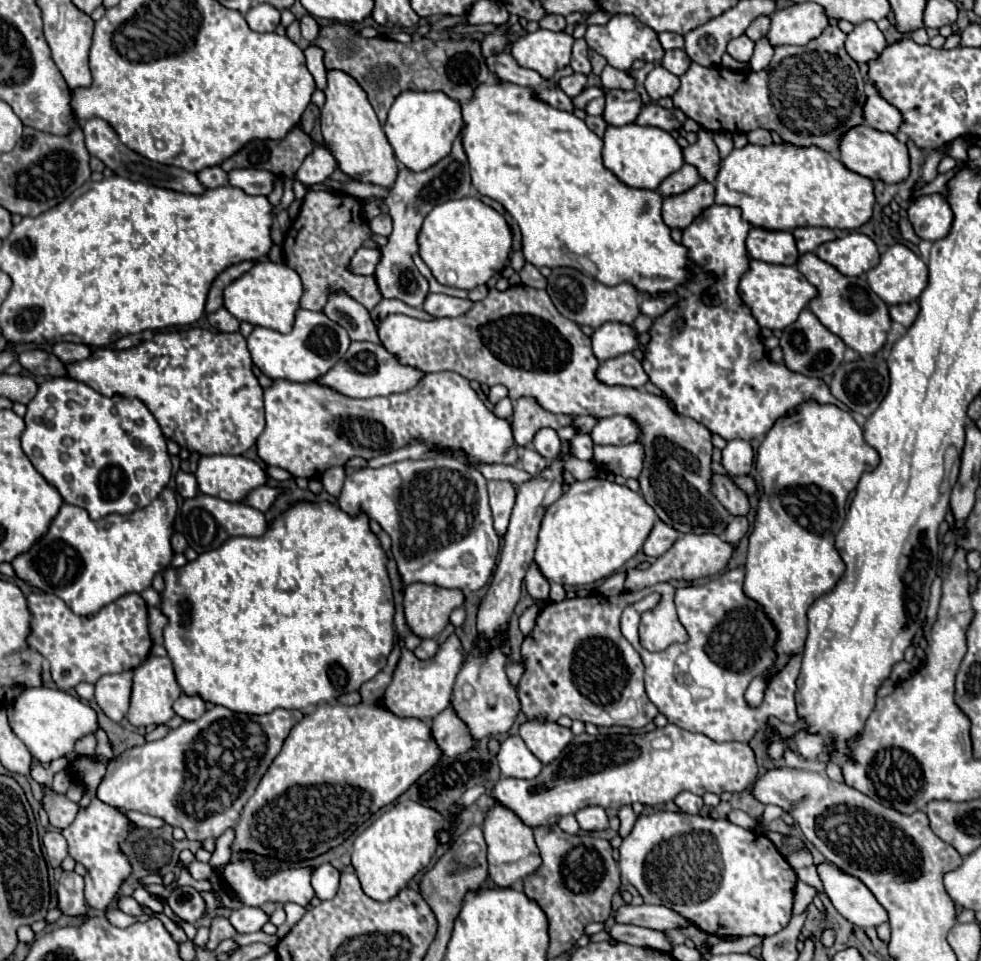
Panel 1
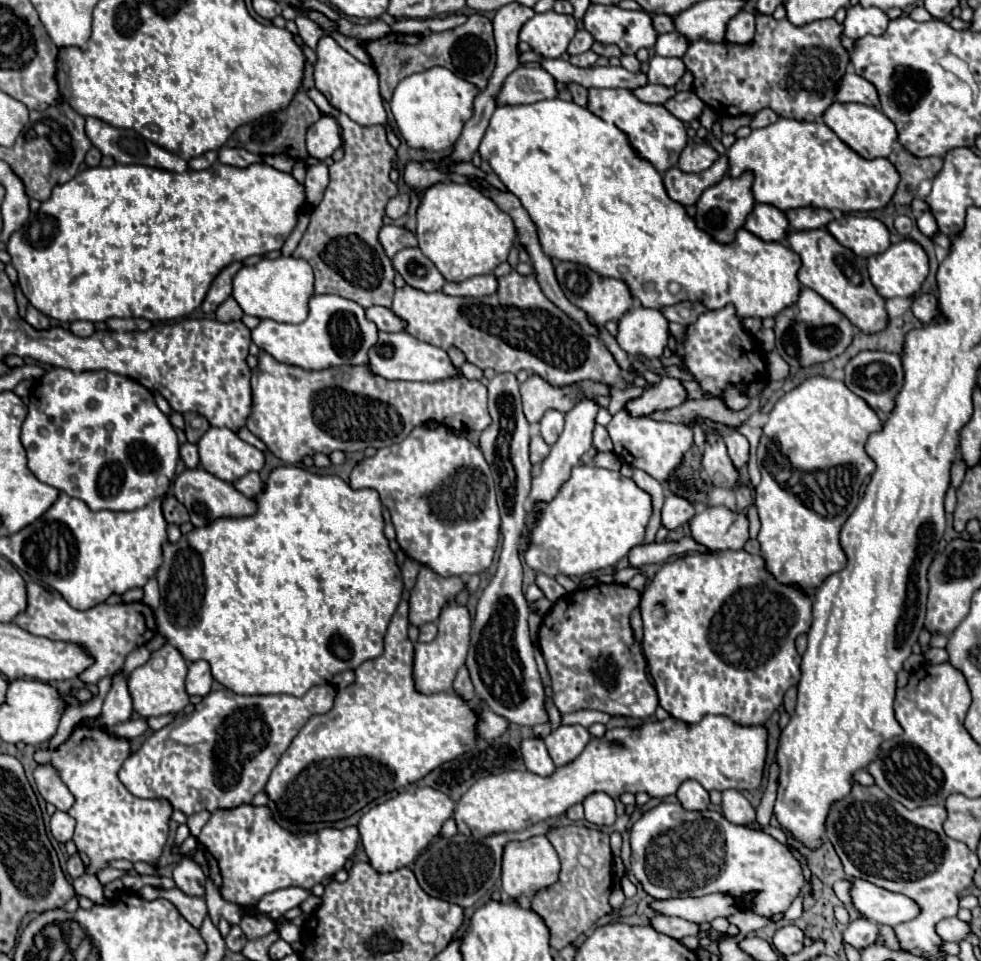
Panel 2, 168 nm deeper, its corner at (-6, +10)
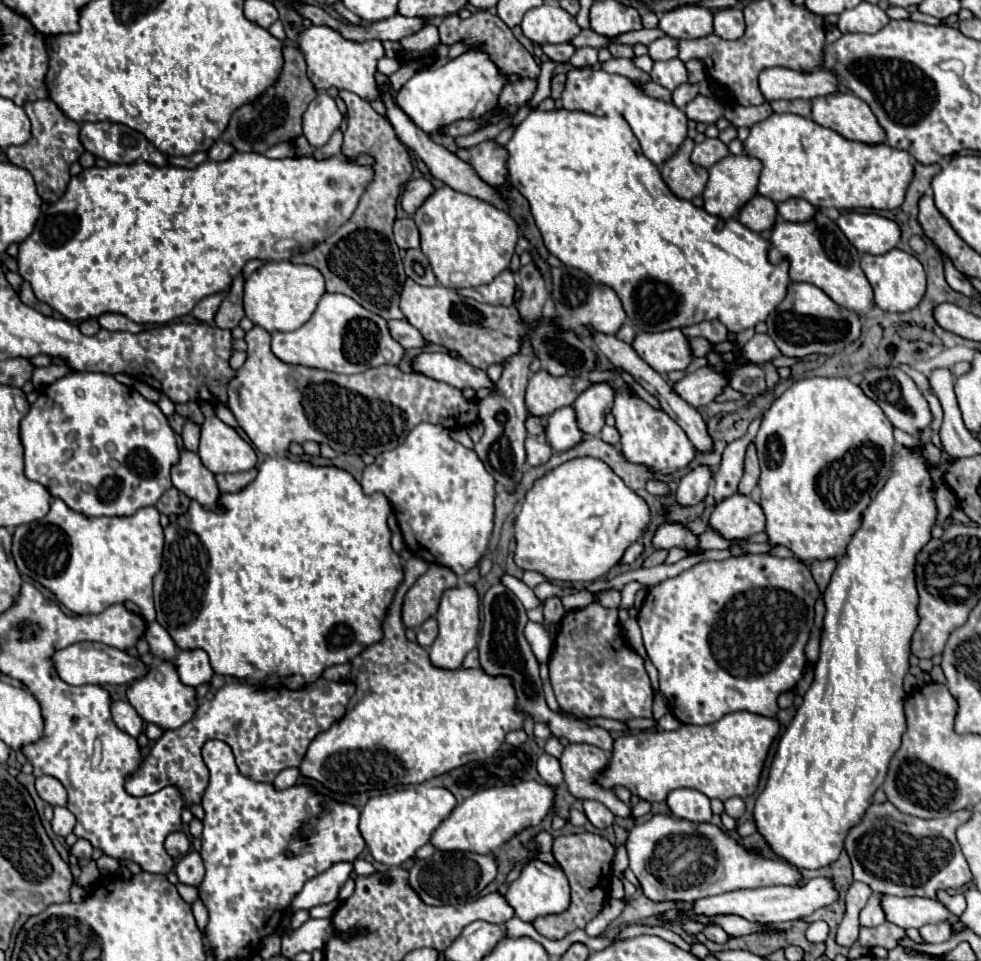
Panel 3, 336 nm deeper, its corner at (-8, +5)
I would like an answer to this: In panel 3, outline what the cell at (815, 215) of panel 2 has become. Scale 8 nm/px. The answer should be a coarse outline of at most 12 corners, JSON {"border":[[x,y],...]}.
{"border":[[787,199],[777,205],[785,221],[813,219],[815,207],[805,199]]}

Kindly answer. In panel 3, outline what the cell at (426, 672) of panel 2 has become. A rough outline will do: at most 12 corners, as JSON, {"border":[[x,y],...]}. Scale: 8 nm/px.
{"border":[[447,589],[429,651],[441,669],[461,667],[477,645],[477,589]]}

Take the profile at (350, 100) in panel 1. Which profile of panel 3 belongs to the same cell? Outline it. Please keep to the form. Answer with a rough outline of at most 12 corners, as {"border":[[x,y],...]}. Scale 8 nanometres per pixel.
{"border":[[331,27],[297,33],[315,89],[379,99],[381,41],[353,43]]}

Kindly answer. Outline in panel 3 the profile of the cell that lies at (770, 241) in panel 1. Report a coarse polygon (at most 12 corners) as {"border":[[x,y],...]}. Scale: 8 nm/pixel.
{"border":[[755,195],[737,219],[751,231],[769,231],[777,205]]}

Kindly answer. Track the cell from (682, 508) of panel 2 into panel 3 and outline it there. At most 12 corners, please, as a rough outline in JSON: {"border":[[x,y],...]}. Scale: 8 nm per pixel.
{"border":[[705,465],[681,477],[675,499],[683,507],[703,501],[711,483]]}

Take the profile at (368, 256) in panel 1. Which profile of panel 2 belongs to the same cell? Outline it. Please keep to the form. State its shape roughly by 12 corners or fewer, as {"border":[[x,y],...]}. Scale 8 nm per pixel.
{"border":[[383,226],[379,242],[389,258],[407,246],[417,246],[413,232]]}

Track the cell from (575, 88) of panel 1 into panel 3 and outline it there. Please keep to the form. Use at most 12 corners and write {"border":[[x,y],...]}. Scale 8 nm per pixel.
{"border":[[581,47],[569,63],[573,67],[597,65],[597,49]]}

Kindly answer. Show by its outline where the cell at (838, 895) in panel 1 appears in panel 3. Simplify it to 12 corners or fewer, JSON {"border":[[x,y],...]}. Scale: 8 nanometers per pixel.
{"border":[[885,895],[887,921],[907,929],[955,917],[941,901]]}

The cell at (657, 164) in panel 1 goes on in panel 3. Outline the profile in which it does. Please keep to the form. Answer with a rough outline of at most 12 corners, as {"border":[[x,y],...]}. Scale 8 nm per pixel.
{"border":[[571,69],[567,111],[613,109],[655,165],[687,135],[687,115],[603,69]]}

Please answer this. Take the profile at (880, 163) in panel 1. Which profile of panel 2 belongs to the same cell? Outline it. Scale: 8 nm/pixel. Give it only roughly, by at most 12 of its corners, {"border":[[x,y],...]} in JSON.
{"border":[[835,102],[823,122],[867,160],[889,158],[895,124],[873,106]]}

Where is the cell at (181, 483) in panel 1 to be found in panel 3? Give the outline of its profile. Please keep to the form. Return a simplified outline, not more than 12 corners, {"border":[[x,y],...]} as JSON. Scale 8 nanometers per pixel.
{"border":[[187,419],[181,437],[187,449],[199,447],[199,425]]}

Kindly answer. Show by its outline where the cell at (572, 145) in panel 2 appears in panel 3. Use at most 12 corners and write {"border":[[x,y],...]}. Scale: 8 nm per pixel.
{"border":[[623,117],[505,147],[551,255],[637,331],[785,297],[769,241],[679,199]]}

